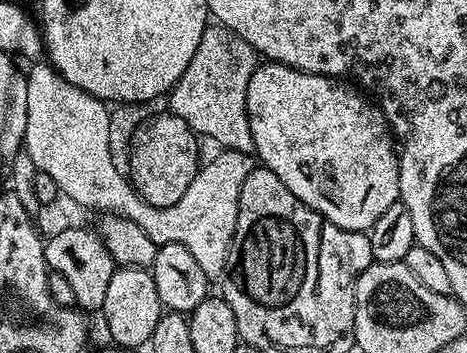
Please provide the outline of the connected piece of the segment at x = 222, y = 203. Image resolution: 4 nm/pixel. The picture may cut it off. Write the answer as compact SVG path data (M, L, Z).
M39 60L34 63L32 70L26 71L27 75L27 123L25 124L25 136L23 144L25 150L33 158L33 163L37 170L41 172L49 172L49 176L53 176L53 181L57 184L60 195L64 199L72 198L79 206L88 206L91 210L103 210L104 215L117 214L120 218L128 218L133 220L133 224L137 224L137 228L141 228L141 232L145 232L145 236L149 236L149 240L153 240L158 247L165 244L181 244L185 248L189 248L189 252L193 252L193 260L197 260L197 264L201 264L201 272L205 272L208 280L219 280L227 273L227 261L229 260L229 252L231 251L231 241L233 240L233 232L237 228L237 212L239 211L239 201L241 200L241 184L245 184L245 176L249 176L249 172L253 168L252 155L245 152L220 149L216 158L211 158L200 165L199 171L193 176L193 184L189 184L189 188L185 188L185 196L181 196L178 206L154 206L144 200L141 195L135 191L135 187L121 172L117 172L117 164L113 164L113 152L109 152L109 109L108 103L103 102L99 98L94 98L89 92L85 92L81 88L77 88L77 84L69 84L69 80L65 80L55 67L46 61Z

